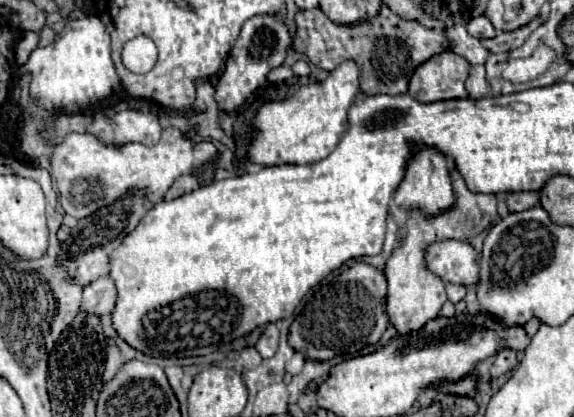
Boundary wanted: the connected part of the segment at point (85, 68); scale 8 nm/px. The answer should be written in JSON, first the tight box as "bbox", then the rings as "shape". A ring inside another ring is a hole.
{"bbox":[26,16,120,108],"shape":[[[96,16],[72,20],[46,48],[36,48],[26,62],[32,84],[30,94],[44,108],[84,108],[96,100],[106,98],[114,86],[120,84],[114,64],[110,60],[110,36]]]}

